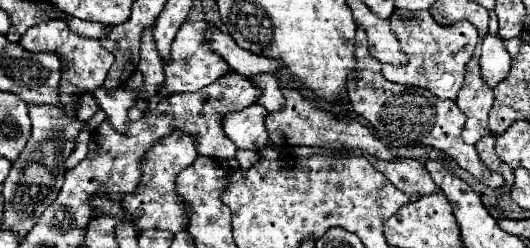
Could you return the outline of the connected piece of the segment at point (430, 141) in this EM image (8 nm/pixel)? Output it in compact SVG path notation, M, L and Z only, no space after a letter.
M356 27L356 49L354 49L356 67L352 79L348 79L346 87L350 93L350 103L356 113L360 113L376 131L378 139L388 147L410 147L410 145L428 145L448 153L462 169L482 181L486 187L500 189L504 187L502 175L490 171L478 157L474 145L466 145L462 141L464 115L454 101L442 101L430 91L420 87L402 87L390 83L382 77L382 63L374 61L368 53L368 41L362 27Z

